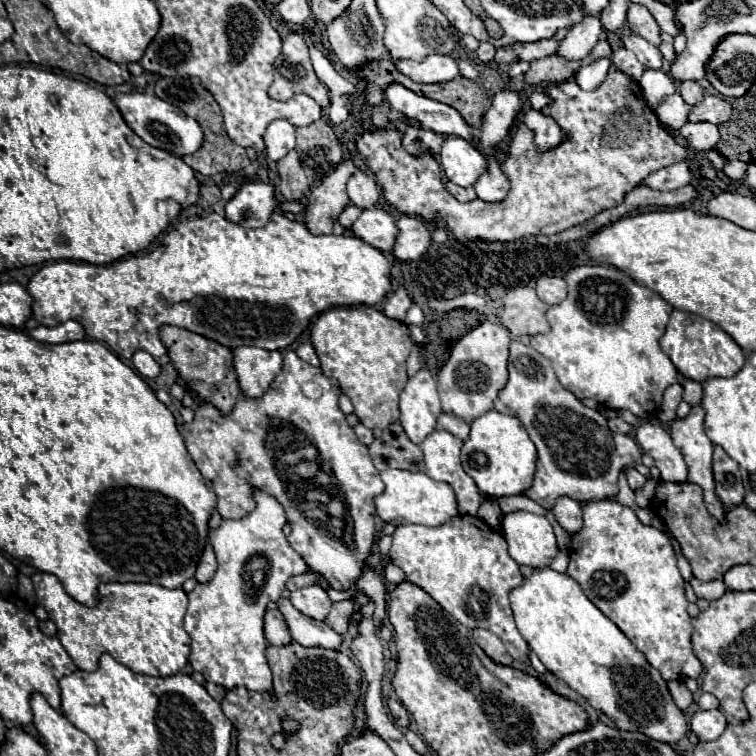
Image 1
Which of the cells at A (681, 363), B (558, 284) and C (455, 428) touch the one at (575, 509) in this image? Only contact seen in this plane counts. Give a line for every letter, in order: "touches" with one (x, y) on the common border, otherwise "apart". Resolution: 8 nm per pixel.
A: apart
B: apart
C: apart

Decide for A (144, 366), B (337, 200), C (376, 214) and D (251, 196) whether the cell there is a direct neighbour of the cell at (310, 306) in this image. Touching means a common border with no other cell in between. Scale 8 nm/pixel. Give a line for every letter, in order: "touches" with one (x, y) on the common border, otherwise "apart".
A: touches (150, 355)
B: touches (311, 232)
C: touches (367, 243)
D: touches (245, 226)

